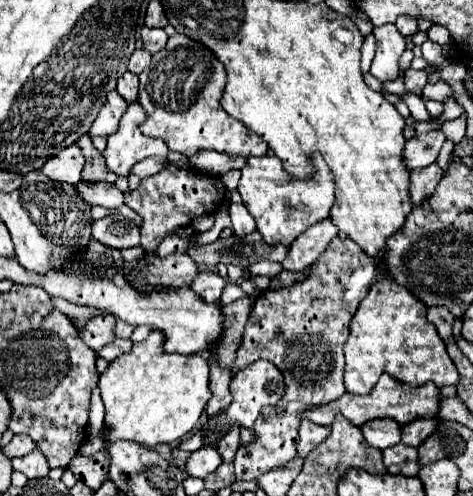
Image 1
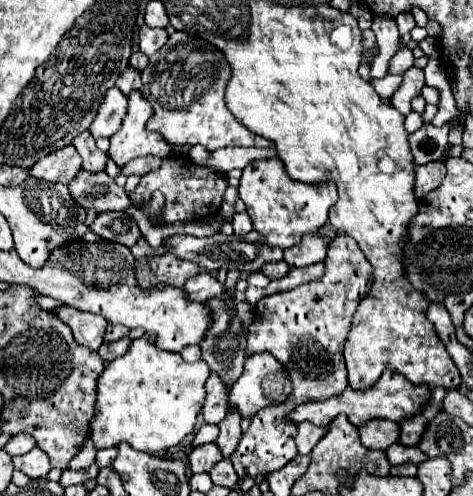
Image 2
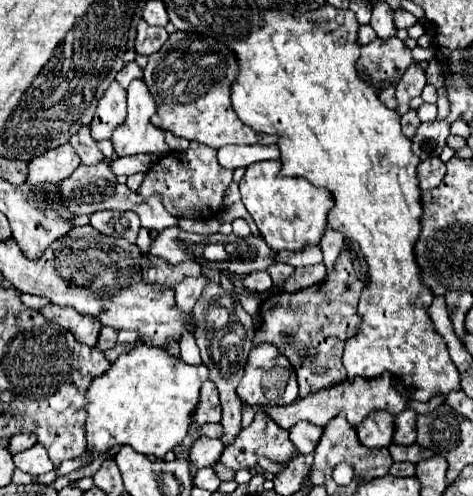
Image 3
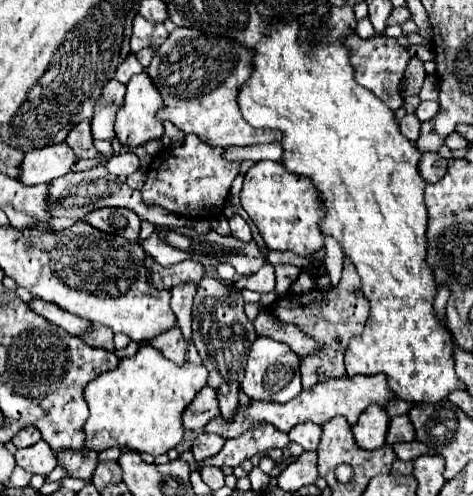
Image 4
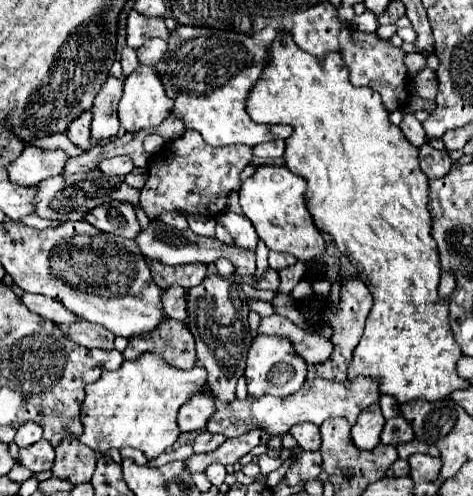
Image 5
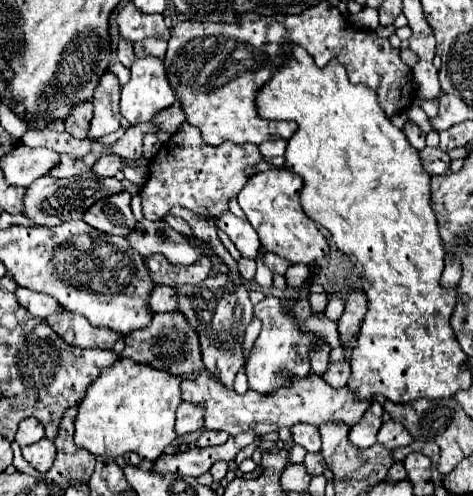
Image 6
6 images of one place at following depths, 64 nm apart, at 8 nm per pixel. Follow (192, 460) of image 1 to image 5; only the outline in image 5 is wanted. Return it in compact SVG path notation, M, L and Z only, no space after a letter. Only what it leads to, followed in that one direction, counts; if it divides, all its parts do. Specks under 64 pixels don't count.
M202 430L202 432L196 436L196 440L194 440L192 446L194 446L194 452L196 452L196 454L204 454L204 452L216 450L224 440L226 440L226 436L216 436L216 434L210 434L210 432Z

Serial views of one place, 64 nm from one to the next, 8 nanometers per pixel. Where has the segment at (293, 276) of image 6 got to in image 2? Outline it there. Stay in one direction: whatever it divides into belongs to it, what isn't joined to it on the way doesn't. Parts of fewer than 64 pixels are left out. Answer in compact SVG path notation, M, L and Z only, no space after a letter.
M268 262L268 264L264 264L264 266L260 268L260 272L266 274L270 280L282 278L288 270L290 270L290 268L288 268L288 264L284 264L284 262Z

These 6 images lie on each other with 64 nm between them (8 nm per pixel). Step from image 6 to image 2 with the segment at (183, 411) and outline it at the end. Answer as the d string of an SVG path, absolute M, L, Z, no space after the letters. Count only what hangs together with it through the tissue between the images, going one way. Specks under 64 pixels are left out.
M210 374L206 382L206 402L202 408L202 420L208 424L218 424L226 416L228 408L228 384L218 376Z

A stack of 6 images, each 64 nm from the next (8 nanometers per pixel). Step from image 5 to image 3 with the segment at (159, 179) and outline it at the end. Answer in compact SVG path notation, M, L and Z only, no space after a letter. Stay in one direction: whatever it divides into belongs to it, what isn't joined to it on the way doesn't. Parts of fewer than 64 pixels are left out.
M192 144L186 152L170 152L168 156L160 158L156 166L152 166L140 188L136 190L140 196L162 194L162 204L166 210L176 218L194 218L194 220L208 220L220 216L222 198L232 182L232 170L226 170L216 160L216 150L204 148L204 144Z

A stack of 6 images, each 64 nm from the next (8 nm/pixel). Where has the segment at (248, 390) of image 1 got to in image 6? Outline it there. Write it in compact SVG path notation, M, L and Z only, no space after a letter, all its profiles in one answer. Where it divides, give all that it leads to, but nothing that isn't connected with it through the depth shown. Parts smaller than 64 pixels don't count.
M266 296L262 302L258 302L254 306L254 316L258 316L262 320L262 332L256 338L252 350L246 358L246 366L244 366L250 390L260 392L260 394L270 394L270 392L276 392L282 384L288 384L290 378L294 378L294 376L304 378L304 376L310 374L308 350L310 350L312 344L324 342L322 338L300 330L300 322L306 320L310 314L312 314L310 304L296 300L294 306L292 306L294 318L290 318L278 296Z

